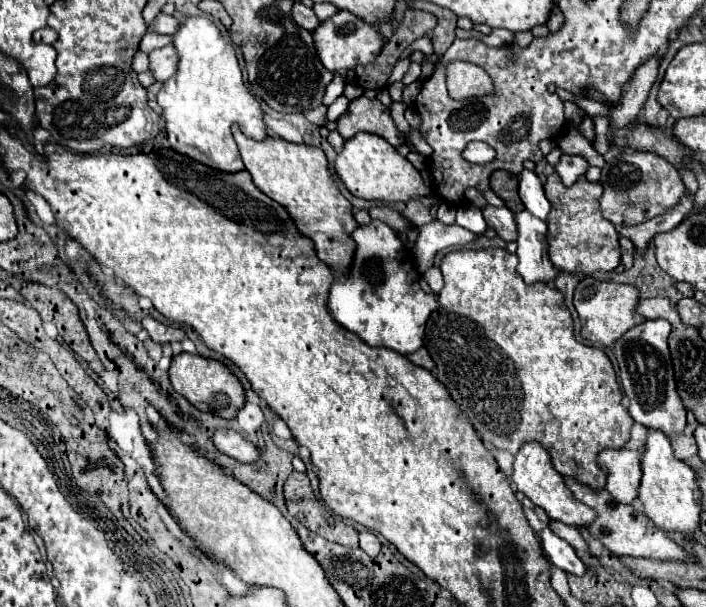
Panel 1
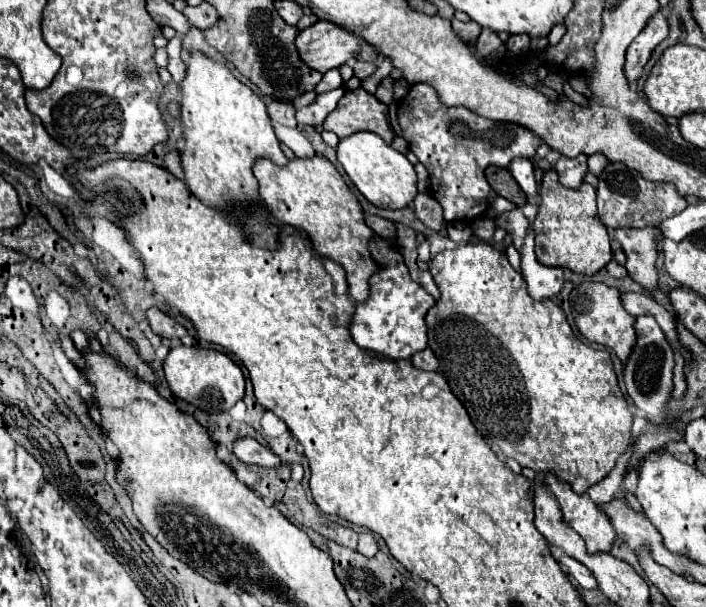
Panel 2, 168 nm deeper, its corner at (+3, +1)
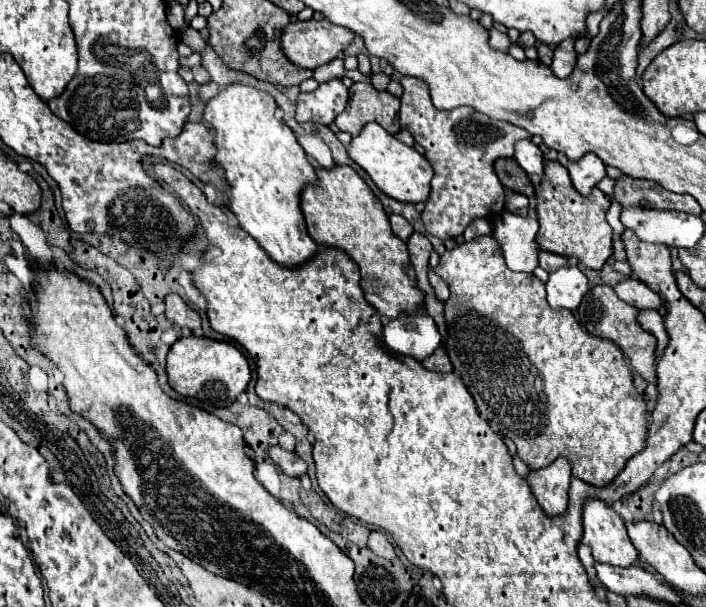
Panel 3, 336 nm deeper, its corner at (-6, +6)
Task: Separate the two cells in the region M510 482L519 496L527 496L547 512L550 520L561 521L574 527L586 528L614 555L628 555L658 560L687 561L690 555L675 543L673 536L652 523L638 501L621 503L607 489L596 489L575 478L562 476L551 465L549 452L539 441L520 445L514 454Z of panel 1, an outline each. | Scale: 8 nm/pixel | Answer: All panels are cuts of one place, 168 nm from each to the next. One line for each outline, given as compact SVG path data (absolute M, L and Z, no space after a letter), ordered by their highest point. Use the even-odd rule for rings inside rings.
M531 440L520 445L514 456L510 482L519 496L527 496L536 506L543 508L551 521L561 521L574 527L585 527L595 520L596 511L577 500L570 488L566 488L562 474L553 468L549 452L539 441Z
M562 476L563 482L566 485L566 488L570 488L571 492L577 500L589 506L589 508L596 511L595 520L592 520L590 524L587 524L586 528L591 536L596 537L599 542L606 548L608 551L614 555L628 555L636 557L645 557L658 560L675 560L678 562L687 561L690 558L690 555L681 549L681 546L675 543L673 536L668 534L663 530L660 530L657 525L652 523L651 519L644 514L644 509L638 501L632 501L632 503L621 503L614 496L611 495L607 489L596 489L591 486L587 486L585 483L580 483L575 478Z

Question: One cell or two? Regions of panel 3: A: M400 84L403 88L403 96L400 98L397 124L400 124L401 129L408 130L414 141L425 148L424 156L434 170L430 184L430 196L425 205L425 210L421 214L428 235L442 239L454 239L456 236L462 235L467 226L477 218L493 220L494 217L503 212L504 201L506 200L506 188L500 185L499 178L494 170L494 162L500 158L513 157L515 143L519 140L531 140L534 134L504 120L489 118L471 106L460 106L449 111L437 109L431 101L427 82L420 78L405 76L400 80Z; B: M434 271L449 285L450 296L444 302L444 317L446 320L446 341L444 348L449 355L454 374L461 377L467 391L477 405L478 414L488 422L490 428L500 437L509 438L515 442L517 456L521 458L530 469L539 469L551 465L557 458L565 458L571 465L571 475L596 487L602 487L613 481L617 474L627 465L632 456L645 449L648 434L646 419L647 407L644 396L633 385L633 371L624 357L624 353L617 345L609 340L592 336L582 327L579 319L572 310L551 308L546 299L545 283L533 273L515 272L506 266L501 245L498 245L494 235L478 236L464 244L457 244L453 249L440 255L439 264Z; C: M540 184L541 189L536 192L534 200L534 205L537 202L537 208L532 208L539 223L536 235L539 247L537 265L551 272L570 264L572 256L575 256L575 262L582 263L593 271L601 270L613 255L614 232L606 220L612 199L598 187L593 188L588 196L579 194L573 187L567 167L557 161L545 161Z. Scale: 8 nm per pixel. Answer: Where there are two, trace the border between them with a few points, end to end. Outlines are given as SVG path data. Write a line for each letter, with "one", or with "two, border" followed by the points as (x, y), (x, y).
A: one
B: one
C: two, border (539, 247), (541, 250), (544, 249), (557, 253), (569, 260)

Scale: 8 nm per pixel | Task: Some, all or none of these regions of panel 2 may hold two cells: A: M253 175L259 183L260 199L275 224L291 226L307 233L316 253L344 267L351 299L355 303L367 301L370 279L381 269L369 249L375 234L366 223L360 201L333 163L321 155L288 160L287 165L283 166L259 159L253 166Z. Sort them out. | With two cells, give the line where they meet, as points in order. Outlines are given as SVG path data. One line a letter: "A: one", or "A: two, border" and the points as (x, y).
A: one

